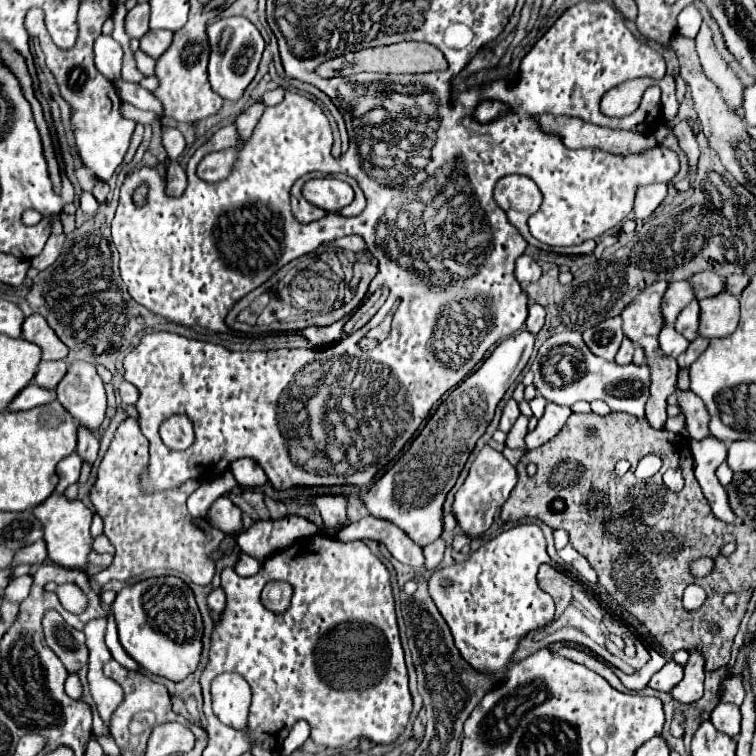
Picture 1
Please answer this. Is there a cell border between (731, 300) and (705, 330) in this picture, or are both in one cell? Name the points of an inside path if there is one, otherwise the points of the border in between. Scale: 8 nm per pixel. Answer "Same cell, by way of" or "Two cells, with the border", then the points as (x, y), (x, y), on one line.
Same cell, by way of (719, 319)

